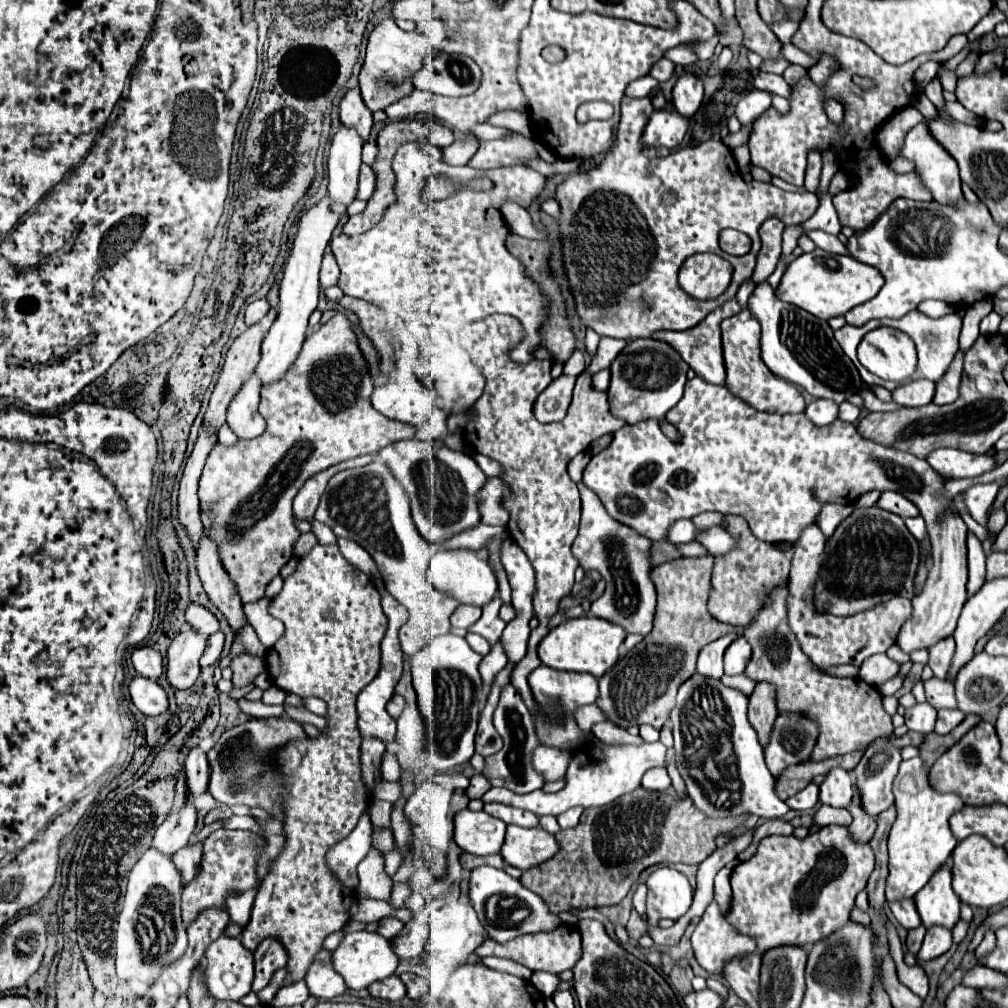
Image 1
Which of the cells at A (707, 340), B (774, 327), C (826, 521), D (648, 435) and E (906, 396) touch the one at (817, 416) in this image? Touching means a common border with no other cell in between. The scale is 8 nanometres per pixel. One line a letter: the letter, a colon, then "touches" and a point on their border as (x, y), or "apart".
A: apart
B: touches (827, 398)
C: apart
D: touches (812, 421)
E: apart

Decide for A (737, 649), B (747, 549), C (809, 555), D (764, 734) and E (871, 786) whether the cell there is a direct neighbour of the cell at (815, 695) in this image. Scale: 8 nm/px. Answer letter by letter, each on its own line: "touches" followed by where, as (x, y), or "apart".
A: touches (751, 652)
B: touches (764, 607)
C: touches (795, 637)
D: touches (774, 691)
E: touches (876, 738)

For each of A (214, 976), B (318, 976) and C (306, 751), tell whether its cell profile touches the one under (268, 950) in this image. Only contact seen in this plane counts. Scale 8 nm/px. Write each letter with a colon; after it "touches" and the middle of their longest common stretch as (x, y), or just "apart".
A: touches (254, 971)
B: apart
C: touches (280, 941)

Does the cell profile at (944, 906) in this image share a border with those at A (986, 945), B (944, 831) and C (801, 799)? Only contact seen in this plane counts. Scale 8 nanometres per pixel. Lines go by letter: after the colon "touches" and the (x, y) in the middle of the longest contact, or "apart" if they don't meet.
A: apart
B: touches (929, 879)
C: apart

